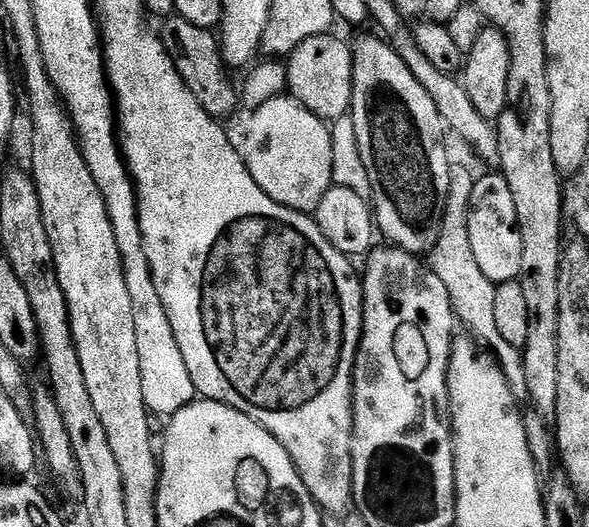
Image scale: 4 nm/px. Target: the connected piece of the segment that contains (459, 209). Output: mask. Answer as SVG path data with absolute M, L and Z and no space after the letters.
M461 172L453 182L451 194L451 211L447 216L447 242L449 238L449 255L443 256L435 261L430 261L430 269L433 269L443 284L448 288L448 294L454 302L454 315L481 340L486 342L495 350L498 365L501 367L512 388L513 398L518 403L526 403L530 392L527 389L527 376L525 368L524 353L515 349L507 343L499 332L499 326L495 315L495 298L497 296L496 283L487 280L475 260L475 254L471 249L470 234L468 227L470 194L473 191L474 177Z

